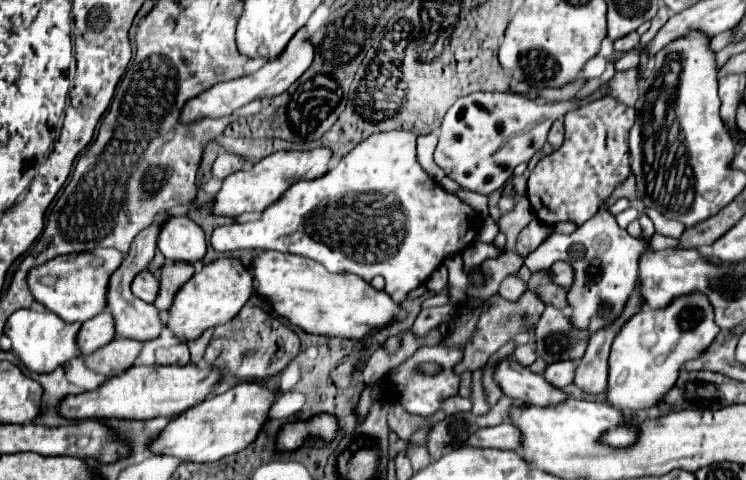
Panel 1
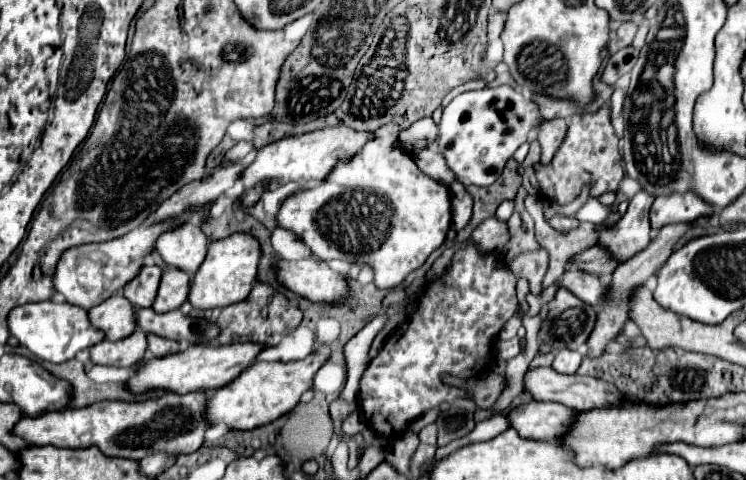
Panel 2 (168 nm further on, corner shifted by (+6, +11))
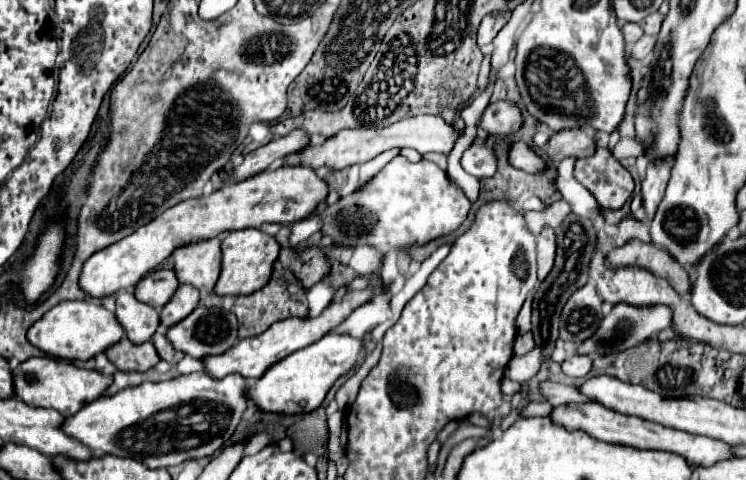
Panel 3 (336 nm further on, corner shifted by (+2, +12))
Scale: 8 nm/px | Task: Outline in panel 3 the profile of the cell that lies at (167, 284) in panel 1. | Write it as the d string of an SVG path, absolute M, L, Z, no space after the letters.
M181 284L175 290L169 304L165 304L161 308L161 326L169 328L171 324L183 320L197 308L197 304L199 304L199 290L187 286L187 284Z

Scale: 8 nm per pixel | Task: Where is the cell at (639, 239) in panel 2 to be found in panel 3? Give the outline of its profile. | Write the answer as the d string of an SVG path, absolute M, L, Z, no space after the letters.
M669 160L659 162L659 164L649 164L647 176L641 182L643 208L645 208L649 220L655 216L655 210L657 210L657 206L661 204L661 200L665 196L667 180L669 180Z

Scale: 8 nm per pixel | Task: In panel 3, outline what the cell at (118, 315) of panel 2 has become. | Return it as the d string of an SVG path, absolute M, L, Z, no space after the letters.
M119 290L115 294L115 298L117 298L115 316L125 330L125 336L133 344L141 344L141 342L149 340L159 328L159 312L155 308L135 300L135 296L131 296L125 290Z

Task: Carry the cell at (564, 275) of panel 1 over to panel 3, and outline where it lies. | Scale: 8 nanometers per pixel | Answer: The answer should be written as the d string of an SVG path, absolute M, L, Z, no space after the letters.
M637 238L607 252L605 260L609 268L621 268L621 266L623 268L625 266L645 268L651 274L655 274L657 278L667 280L679 294L685 294L691 284L689 274L679 266L679 262L675 262L675 258L667 250L655 244L645 244Z

